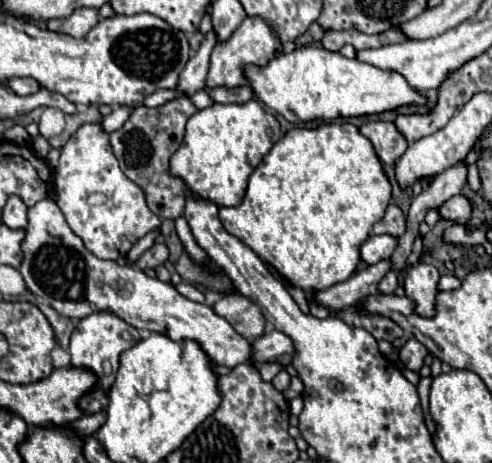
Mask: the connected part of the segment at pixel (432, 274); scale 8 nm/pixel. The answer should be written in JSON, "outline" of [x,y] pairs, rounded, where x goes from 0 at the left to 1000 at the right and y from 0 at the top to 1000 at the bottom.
{"outline":[[[841,570],[821,600],[825,639],[846,652],[846,674],[854,683],[882,683],[882,644],[890,635],[890,583],[874,570]]]}

